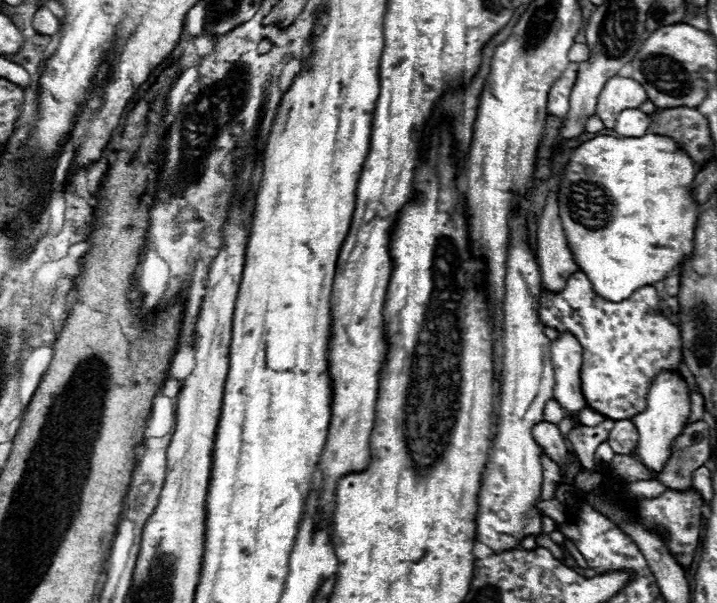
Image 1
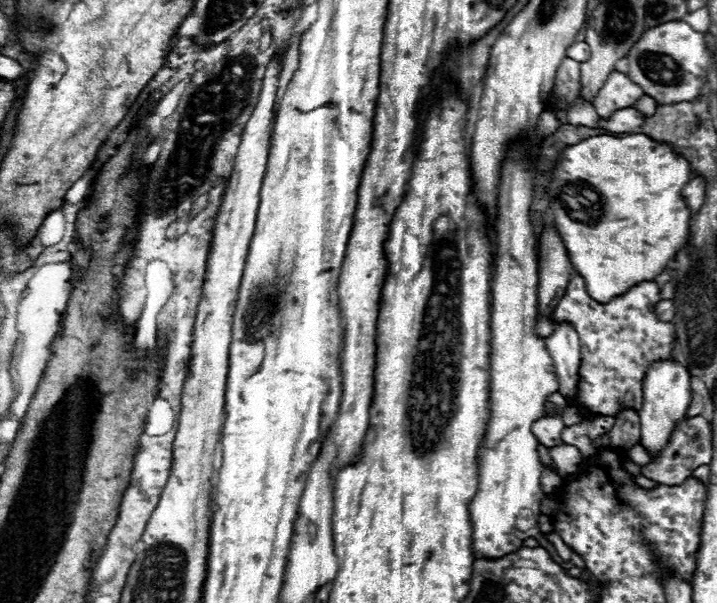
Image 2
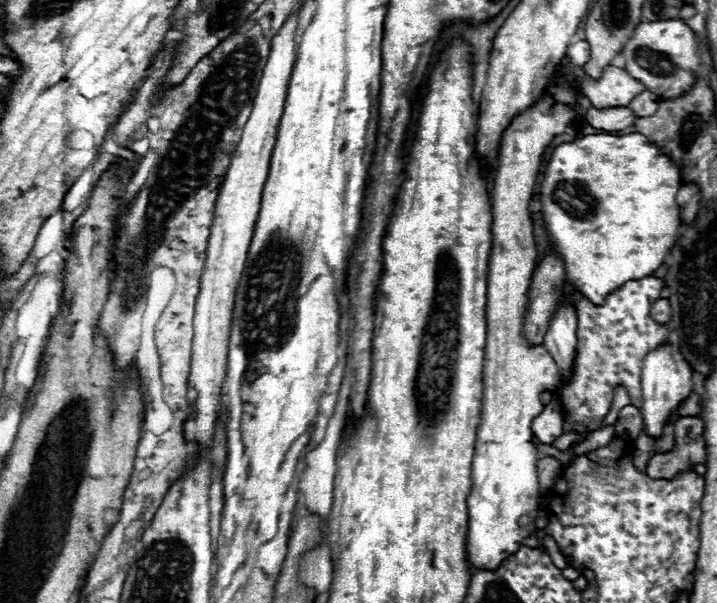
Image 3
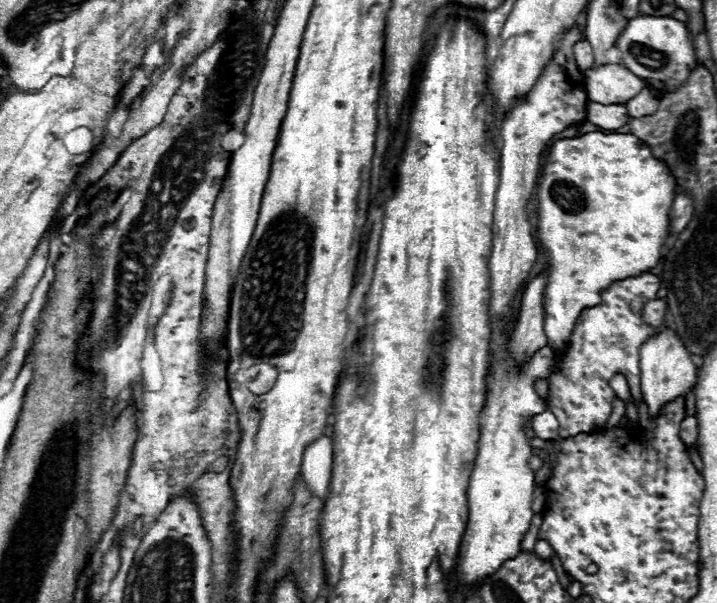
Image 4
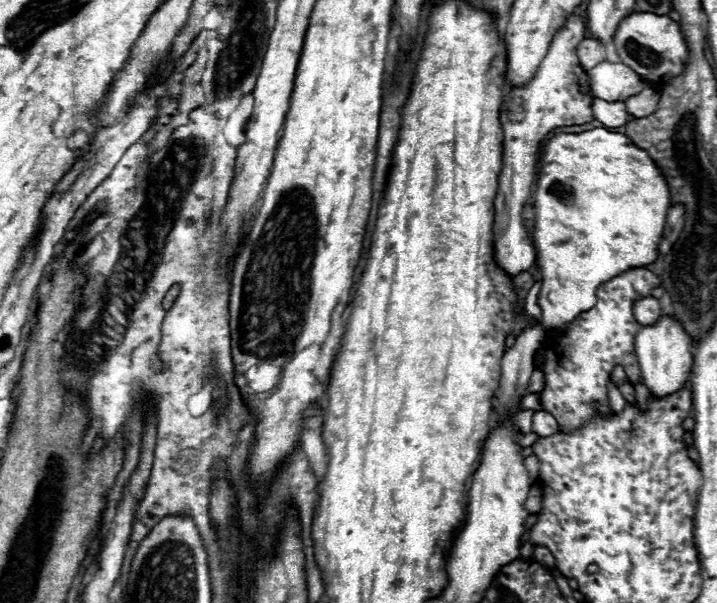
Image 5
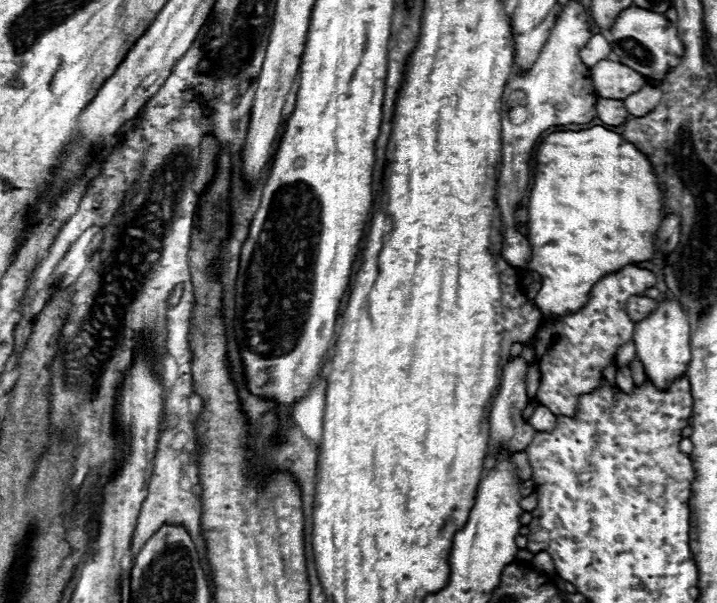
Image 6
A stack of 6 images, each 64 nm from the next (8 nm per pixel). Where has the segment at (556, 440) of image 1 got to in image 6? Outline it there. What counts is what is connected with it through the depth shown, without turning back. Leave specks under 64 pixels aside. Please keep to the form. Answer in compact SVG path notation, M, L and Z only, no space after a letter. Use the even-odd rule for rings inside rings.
M536 406L530 416L530 424L536 432L552 432L556 428L556 416L546 406Z

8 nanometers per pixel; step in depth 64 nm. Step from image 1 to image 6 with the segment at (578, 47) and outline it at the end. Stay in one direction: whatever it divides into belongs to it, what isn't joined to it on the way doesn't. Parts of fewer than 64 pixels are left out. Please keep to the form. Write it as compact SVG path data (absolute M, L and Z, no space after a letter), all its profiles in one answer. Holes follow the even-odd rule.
M602 34L592 36L592 38L586 42L586 46L582 48L582 52L580 52L582 62L584 62L588 68L592 68L594 64L598 64L598 60L606 60L608 54L610 54L610 44L608 44L608 40L606 40Z

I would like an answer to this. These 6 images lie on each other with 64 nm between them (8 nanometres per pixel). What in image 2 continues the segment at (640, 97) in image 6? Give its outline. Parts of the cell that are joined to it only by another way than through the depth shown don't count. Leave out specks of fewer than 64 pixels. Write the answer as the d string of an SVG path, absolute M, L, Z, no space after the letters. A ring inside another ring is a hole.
M644 95L638 102L636 102L636 104L634 104L634 108L636 108L638 112L642 112L644 116L648 117L654 114L656 108L658 108L658 104L656 104L652 97Z

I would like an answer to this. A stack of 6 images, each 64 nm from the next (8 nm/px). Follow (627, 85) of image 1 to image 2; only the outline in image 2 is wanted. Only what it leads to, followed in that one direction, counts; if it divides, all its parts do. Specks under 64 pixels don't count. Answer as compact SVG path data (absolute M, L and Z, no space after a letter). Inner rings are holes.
M614 70L606 78L600 92L596 94L594 110L600 118L606 118L606 116L612 116L612 112L616 110L634 106L642 96L644 96L644 90L636 82L632 82L626 74Z

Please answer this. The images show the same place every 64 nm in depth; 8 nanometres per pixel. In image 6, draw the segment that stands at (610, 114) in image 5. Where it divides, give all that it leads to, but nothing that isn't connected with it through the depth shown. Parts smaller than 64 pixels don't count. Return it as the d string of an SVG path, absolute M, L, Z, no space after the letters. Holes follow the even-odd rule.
M598 98L596 116L608 126L622 126L630 118L622 100L604 100L604 98Z

